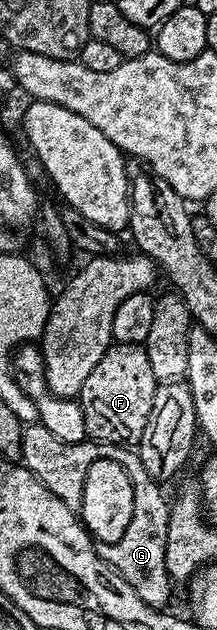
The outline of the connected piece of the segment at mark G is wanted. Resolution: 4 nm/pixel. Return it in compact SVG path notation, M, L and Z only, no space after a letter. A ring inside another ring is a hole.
M28 423L22 429L20 456L24 468L30 470L51 493L61 497L71 509L75 510L79 510L82 505L82 475L87 474L88 465L94 463L100 457L114 459L118 463L122 463L122 467L126 471L126 475L130 475L130 483L134 487L134 515L130 515L130 523L126 526L126 535L122 535L122 539L118 539L118 543L100 545L98 552L100 558L117 575L122 579L126 579L126 583L130 583L130 587L134 587L134 595L138 595L138 599L142 599L142 603L146 603L151 609L163 610L167 606L164 604L171 599L172 588L174 588L174 582L166 571L166 535L170 527L170 501L169 498L164 498L164 493L160 490L163 488L152 478L150 471L146 471L146 467L142 467L139 452L132 447L102 445L91 439L85 439L71 445L55 438L42 424Z

